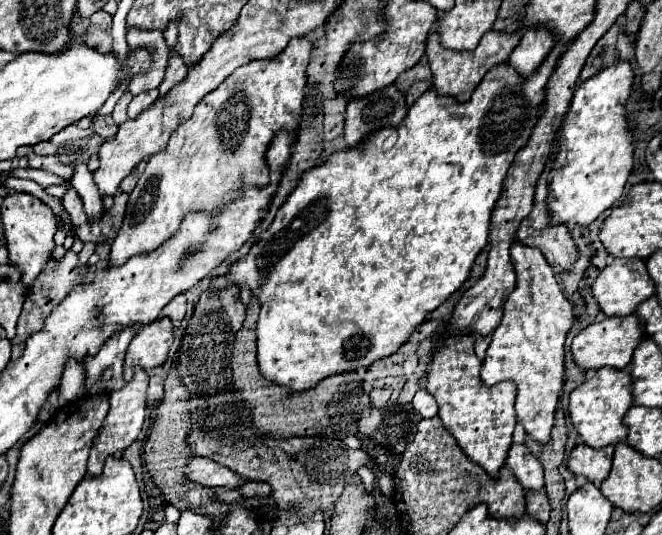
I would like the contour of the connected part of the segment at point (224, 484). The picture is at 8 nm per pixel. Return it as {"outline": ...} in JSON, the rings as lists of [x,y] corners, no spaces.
{"outline":[[[191,458],[189,464],[185,466],[185,476],[191,482],[197,482],[197,484],[203,484],[203,486],[209,486],[209,488],[219,486],[219,488],[227,488],[227,490],[239,488],[245,482],[249,482],[247,478],[237,476],[229,468],[225,468],[221,464],[215,464],[209,458]]]}

